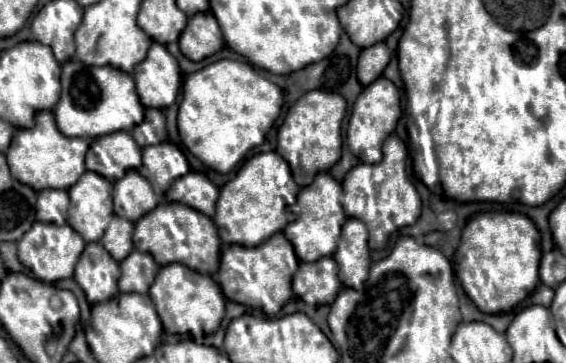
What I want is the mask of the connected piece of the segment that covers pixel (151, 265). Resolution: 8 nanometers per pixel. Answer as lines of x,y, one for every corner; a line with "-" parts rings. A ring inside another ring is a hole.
134,250
128,258
120,262
122,276
118,280
120,292
138,292
146,294
150,288
150,282
154,280
160,266
154,262
154,258
146,252

